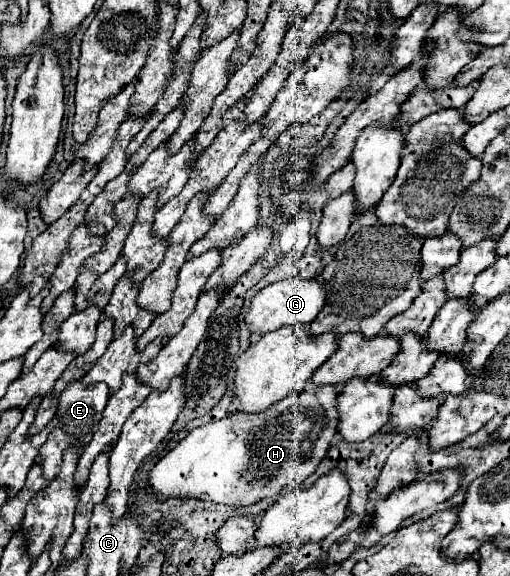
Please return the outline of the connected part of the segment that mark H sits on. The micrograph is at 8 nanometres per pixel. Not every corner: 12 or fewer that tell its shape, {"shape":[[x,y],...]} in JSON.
{"shape":[[337,387],[195,427],[157,499],[245,507],[301,487],[339,425]]}

